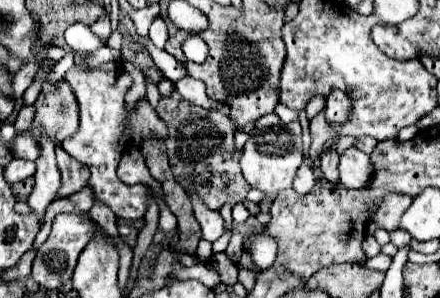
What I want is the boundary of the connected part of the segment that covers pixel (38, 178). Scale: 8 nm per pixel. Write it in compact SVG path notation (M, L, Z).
M43 137L41 139L41 157L37 159L37 173L35 173L35 187L31 197L27 199L33 215L43 221L47 207L57 199L57 191L61 187L61 173L55 163L55 147L57 143Z

